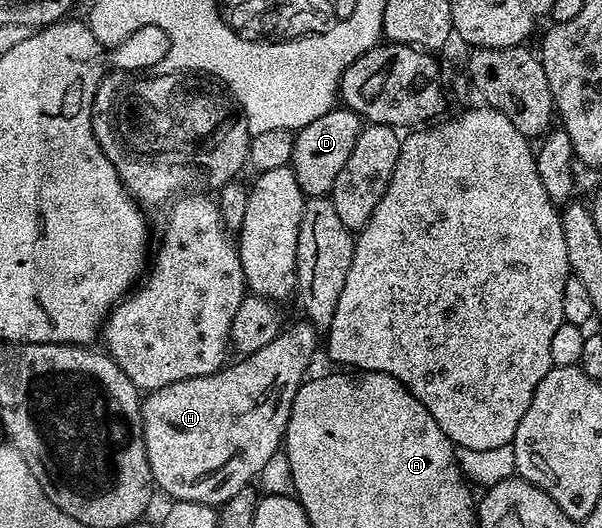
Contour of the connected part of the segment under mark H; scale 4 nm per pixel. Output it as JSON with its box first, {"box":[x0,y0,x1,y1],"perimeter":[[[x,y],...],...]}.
{"box":[142,320,320,508],"perimeter":[[[299,320],[295,326],[287,325],[272,344],[239,357],[239,362],[231,361],[208,376],[180,380],[149,391],[142,398],[142,427],[155,487],[163,490],[170,500],[199,502],[215,508],[236,496],[236,492],[247,489],[283,445],[292,400],[307,377],[306,369],[317,350],[320,350],[319,331],[309,322]]]}

